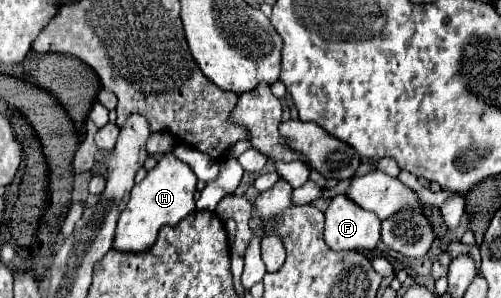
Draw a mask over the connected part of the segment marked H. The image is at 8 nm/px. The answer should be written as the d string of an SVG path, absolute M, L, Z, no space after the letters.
M172 152L164 154L158 160L158 164L146 174L146 178L132 188L128 206L118 218L114 248L124 252L148 250L156 242L156 234L164 224L176 226L184 216L196 210L196 200L194 200L196 184L198 184L198 178L186 162L178 160Z

